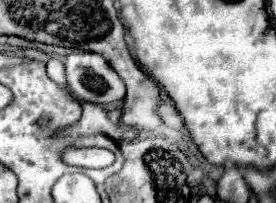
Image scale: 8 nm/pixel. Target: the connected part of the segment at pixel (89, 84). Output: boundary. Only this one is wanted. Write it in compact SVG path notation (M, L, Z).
M72 53L66 57L64 67L68 87L80 101L104 105L126 95L124 81L98 53Z

